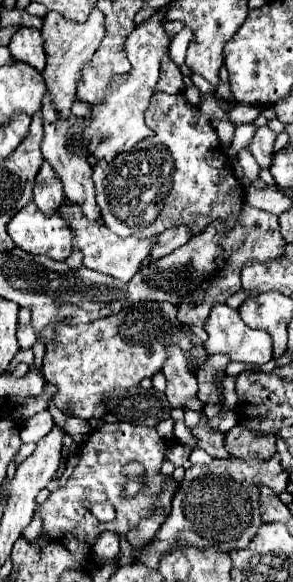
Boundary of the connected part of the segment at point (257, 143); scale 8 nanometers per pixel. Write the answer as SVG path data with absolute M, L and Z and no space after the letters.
M263 126L263 128L257 128L249 144L249 151L262 169L269 169L271 165L270 155L273 152L273 142L275 142L275 134L267 126Z

